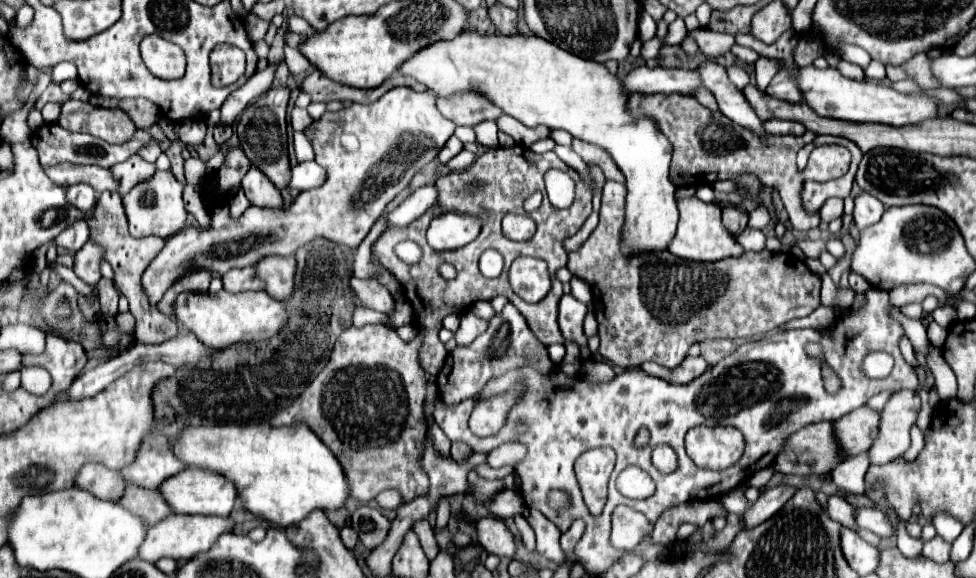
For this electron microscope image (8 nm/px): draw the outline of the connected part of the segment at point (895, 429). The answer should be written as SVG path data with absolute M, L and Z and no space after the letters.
M894 392L880 414L880 434L868 450L870 464L888 464L910 448L910 428L916 424L920 406L918 392Z

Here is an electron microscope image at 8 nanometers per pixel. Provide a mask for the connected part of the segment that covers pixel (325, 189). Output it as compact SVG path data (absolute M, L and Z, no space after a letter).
M398 86L388 90L380 100L372 104L350 104L348 108L340 112L326 112L318 122L308 126L304 134L312 140L316 162L326 168L328 178L324 186L300 192L296 200L290 204L290 208L258 208L250 206L244 210L240 218L232 218L230 210L226 204L218 204L212 210L212 222L208 228L202 226L186 226L174 236L166 240L166 246L160 250L160 254L148 264L144 276L142 276L142 286L144 292L148 294L152 304L158 304L168 288L176 284L176 280L184 278L190 272L196 270L208 270L216 274L224 274L230 268L244 268L244 266L254 266L266 256L294 256L298 248L304 244L316 240L316 238L326 238L332 240L340 246L346 248L358 248L360 242L366 238L378 216L384 212L388 202L396 198L398 192L402 192L416 170L432 162L446 140L454 134L456 124L450 122L448 118L440 116L440 112L434 106L436 96L430 92L414 92L408 86Z

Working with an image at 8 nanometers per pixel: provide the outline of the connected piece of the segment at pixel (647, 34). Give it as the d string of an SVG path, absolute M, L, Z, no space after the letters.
M640 12L640 20L638 20L638 38L642 42L654 38L656 34L656 22L652 20L652 16L648 16L646 12Z

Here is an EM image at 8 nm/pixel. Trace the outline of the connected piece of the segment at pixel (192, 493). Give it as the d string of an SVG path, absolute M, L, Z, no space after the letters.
M186 468L184 472L168 478L160 492L164 500L172 506L176 514L208 514L208 516L228 516L236 502L236 488L232 480L212 472L208 468Z

